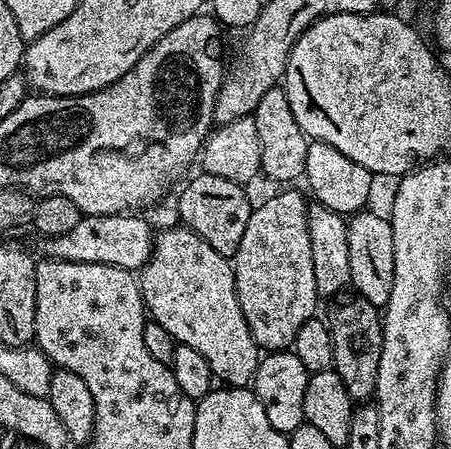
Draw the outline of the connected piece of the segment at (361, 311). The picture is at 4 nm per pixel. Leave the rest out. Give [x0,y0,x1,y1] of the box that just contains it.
[330,293,384,401]

